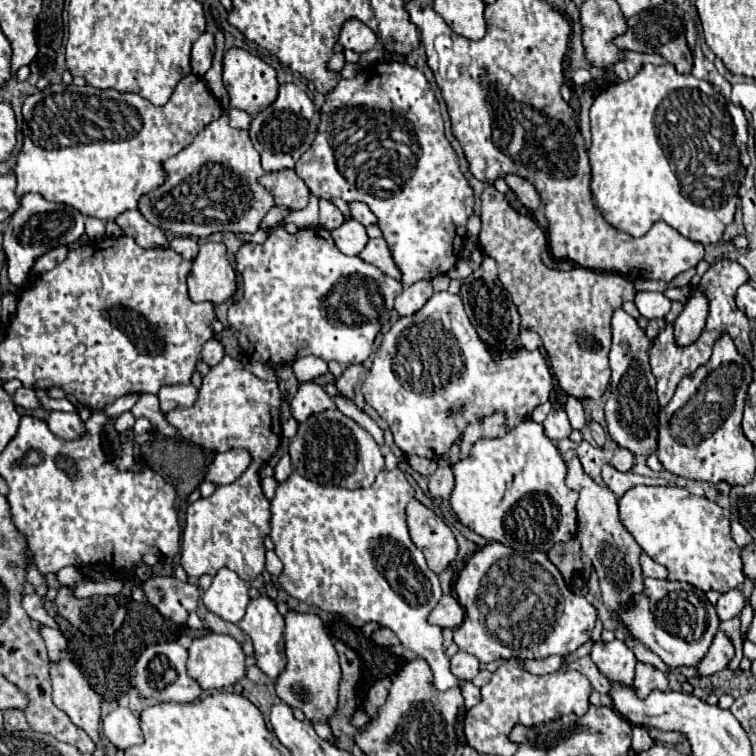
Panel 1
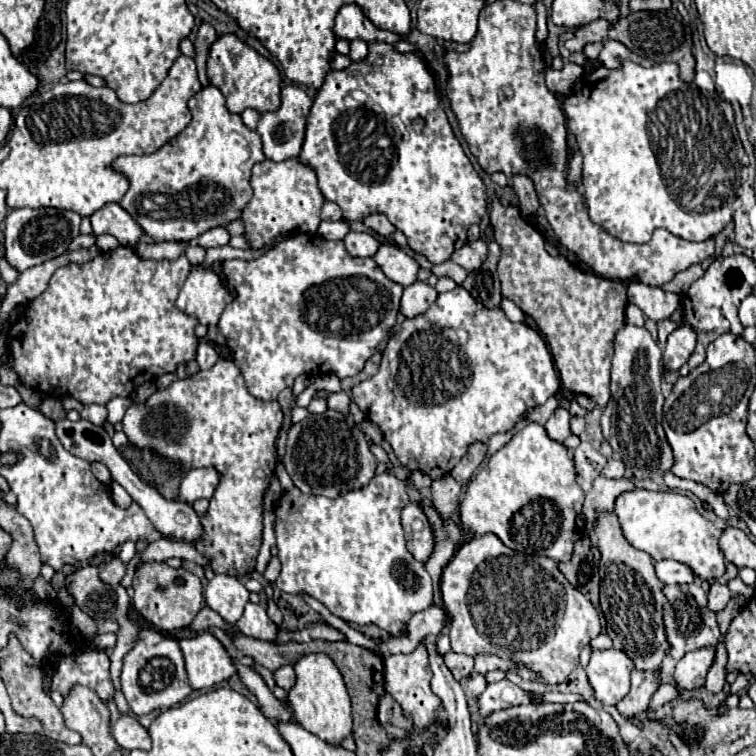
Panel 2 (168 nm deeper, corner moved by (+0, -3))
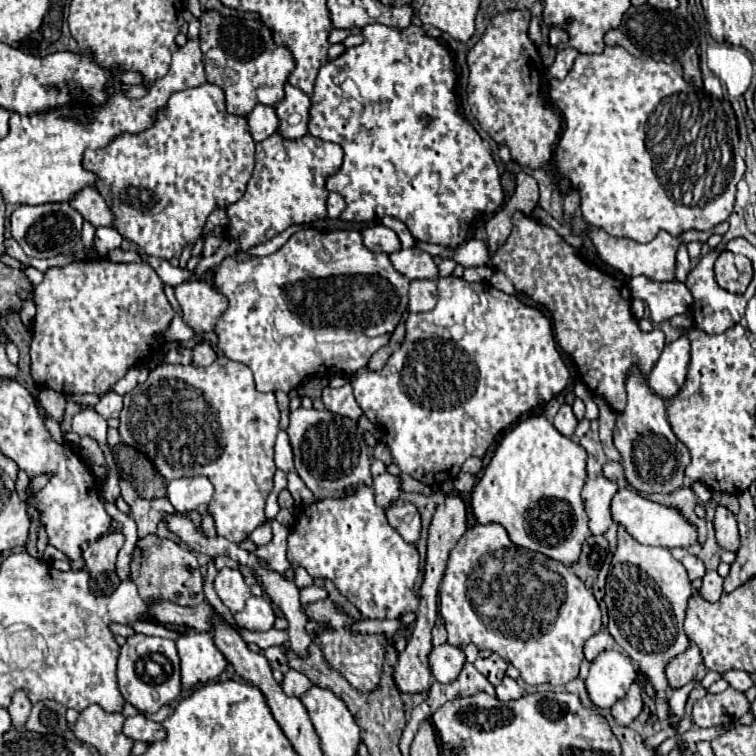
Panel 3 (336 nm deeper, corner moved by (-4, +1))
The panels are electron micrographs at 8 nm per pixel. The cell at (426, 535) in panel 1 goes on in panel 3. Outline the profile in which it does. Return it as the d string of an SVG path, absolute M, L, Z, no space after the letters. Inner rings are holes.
M397 502L393 508L387 510L389 524L409 542L417 544L421 534L421 518L417 506L411 502Z

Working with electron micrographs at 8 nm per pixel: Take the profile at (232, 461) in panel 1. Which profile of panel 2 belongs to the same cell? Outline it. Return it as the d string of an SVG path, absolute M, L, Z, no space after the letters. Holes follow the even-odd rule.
M195 468L189 470L181 484L179 484L179 496L177 500L193 504L199 498L211 498L215 488L219 484L219 472L215 468Z

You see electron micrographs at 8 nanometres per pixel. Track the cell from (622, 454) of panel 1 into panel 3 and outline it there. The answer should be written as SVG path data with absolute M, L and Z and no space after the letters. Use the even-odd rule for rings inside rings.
M607 462L607 464L603 466L603 474L605 474L605 478L609 478L609 480L621 480L621 478L625 476L625 470L623 470L621 462Z

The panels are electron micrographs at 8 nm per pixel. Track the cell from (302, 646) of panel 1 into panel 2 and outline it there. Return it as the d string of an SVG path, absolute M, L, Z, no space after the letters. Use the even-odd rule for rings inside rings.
M309 654L303 656L295 664L297 684L289 690L289 704L295 712L295 720L317 738L325 740L331 746L341 746L341 742L351 734L351 704L349 694L345 692L345 684L341 680L341 672L329 656Z

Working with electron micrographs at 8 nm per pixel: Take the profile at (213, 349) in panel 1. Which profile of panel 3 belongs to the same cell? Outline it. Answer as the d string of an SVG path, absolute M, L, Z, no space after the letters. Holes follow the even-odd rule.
M197 342L193 348L193 364L195 366L209 366L217 358L215 350L207 342Z

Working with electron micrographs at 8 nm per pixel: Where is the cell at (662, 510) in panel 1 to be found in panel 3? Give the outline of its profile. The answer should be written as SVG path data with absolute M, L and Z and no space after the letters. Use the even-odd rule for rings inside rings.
M623 488L613 496L611 502L611 516L617 524L625 526L625 530L641 544L649 544L649 546L663 546L663 548L685 548L685 546L693 546L699 540L697 534L697 526L691 524L683 512L679 508L667 506L667 504L657 504L651 502L647 498L643 498L637 490L631 488Z

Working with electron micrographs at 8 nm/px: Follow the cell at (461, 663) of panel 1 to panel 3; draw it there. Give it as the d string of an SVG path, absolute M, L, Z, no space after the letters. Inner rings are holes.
M441 644L437 648L433 648L431 656L429 656L429 664L431 664L431 674L443 682L455 682L461 674L461 668L465 664L465 652L461 652L461 648L451 646L451 644Z

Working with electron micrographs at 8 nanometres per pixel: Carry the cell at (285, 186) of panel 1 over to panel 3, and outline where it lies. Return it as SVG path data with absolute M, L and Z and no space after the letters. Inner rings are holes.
M275 132L273 136L257 144L255 158L255 172L247 184L243 198L227 208L227 216L231 216L227 238L231 228L231 238L241 244L241 250L249 250L251 246L271 240L293 224L327 218L325 202L329 192L325 188L325 180L341 166L343 150L339 144L319 140L311 134L305 134L301 140L285 140Z

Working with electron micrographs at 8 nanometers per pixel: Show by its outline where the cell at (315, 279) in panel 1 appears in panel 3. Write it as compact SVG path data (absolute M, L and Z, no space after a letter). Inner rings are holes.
M299 230L295 232L285 246L281 246L275 254L265 256L265 258L251 258L251 260L243 260L239 262L235 256L227 256L221 266L215 270L215 288L225 294L229 298L229 308L227 312L219 318L215 332L219 336L217 346L225 352L227 358L241 362L245 366L251 368L253 376L255 376L255 384L259 392L291 392L293 388L297 388L303 378L307 377L324 377L329 374L353 374L357 370L361 370L363 366L367 366L369 358L373 356L373 352L377 352L381 346L385 346L389 342L391 332L395 330L395 326L399 324L403 312L407 310L407 290L409 290L409 280L399 274L393 264L389 262L387 254L379 252L369 252L363 242L361 242L361 234L357 230L333 230L333 232L319 232L319 230Z

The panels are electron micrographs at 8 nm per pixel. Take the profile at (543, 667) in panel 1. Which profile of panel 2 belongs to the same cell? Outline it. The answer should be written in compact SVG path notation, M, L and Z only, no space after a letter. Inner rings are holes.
M477 654L475 656L475 668L473 672L479 672L479 674L487 674L491 670L511 670L515 668L517 664L509 662L509 660L501 660L499 656L493 656L493 654Z

